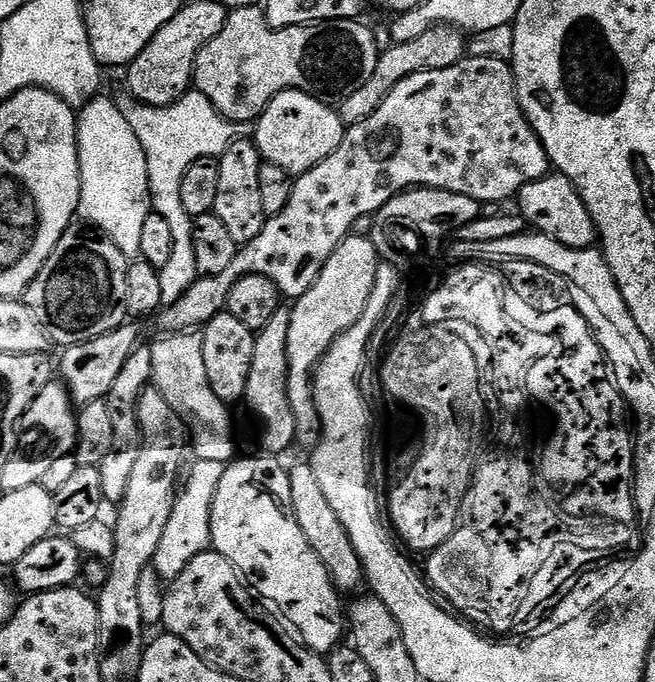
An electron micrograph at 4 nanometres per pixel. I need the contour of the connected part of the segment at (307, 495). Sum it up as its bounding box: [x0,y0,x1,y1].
[288,463,365,593]

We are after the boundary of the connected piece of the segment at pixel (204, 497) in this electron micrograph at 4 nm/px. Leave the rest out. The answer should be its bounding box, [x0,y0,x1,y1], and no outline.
[153,460,227,582]

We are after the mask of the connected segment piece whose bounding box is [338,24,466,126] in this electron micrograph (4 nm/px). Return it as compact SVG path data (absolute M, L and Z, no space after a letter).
M439 24L426 30L426 34L414 38L414 42L393 43L392 48L385 47L380 53L378 67L374 70L374 75L370 77L370 82L366 82L366 86L358 90L349 92L345 100L339 101L338 111L341 122L346 126L366 122L366 118L370 118L370 114L374 114L374 110L378 110L378 106L386 102L390 90L394 90L394 86L398 86L402 78L410 78L410 74L442 70L446 66L457 64L466 55L464 39L466 36L461 29L453 28L450 24Z

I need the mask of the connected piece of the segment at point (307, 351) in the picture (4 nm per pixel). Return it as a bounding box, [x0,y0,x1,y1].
[286,234,382,402]

